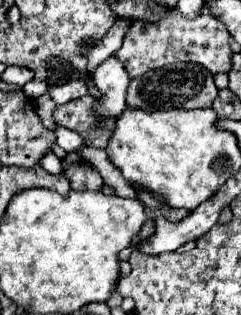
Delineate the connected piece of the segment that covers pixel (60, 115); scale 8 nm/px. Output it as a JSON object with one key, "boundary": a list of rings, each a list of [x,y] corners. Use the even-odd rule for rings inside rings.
{"boundary":[[[82,96],[74,102],[62,104],[54,112],[54,120],[58,126],[64,126],[68,130],[78,132],[88,146],[94,148],[106,148],[110,134],[114,132],[116,120],[102,120],[98,116],[90,116],[90,108],[96,102],[94,96]]]}

